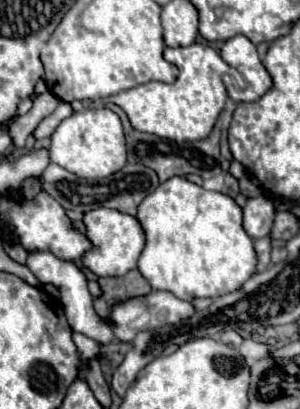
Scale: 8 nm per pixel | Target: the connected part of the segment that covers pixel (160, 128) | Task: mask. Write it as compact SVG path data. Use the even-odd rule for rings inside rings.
M190 44L186 48L166 48L164 58L170 58L170 62L180 70L180 76L174 84L148 82L148 84L124 90L112 96L110 100L126 112L130 124L140 132L150 132L176 143L202 140L206 138L206 134L210 134L218 114L222 112L226 104L228 92L222 82L222 76L230 74L232 68L208 44Z

